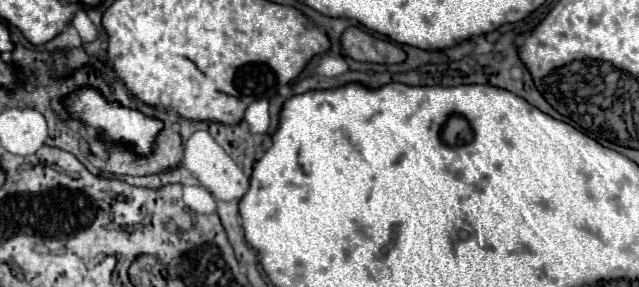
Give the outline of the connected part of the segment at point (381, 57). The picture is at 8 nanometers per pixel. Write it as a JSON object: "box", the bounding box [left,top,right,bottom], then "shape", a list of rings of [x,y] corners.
{"box":[342,28,406,64],"shape":[[[348,28],[344,30],[342,48],[346,54],[360,62],[376,62],[376,64],[400,64],[406,60],[406,52],[386,38],[374,36],[372,32],[366,32],[362,28]]]}

